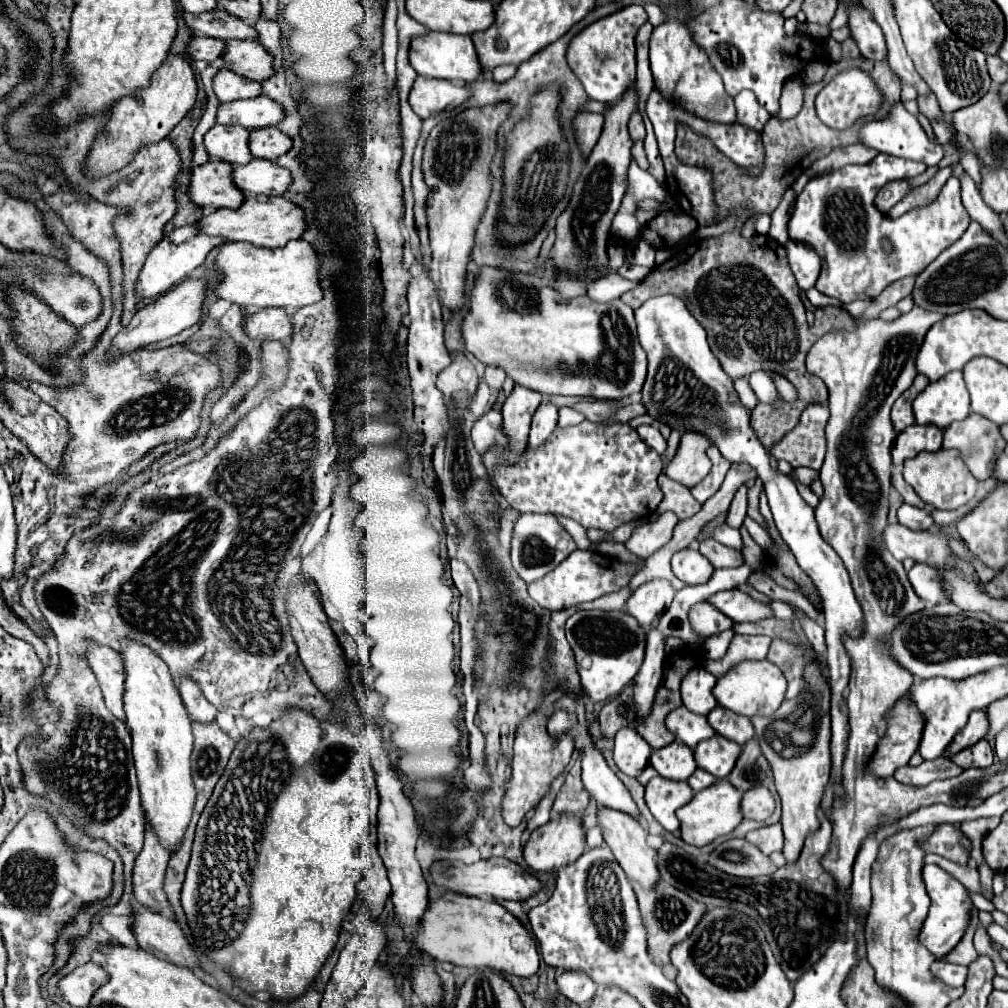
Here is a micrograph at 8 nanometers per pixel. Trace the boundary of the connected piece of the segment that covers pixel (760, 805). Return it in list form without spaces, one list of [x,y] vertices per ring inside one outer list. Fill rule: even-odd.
[[[755,786],[743,794],[741,800],[743,818],[763,822],[773,814],[773,810],[775,810],[775,800],[765,786]]]

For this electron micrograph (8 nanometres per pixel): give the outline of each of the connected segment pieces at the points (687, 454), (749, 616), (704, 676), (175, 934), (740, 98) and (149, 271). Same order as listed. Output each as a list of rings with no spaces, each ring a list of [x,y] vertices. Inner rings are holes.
[[[687,432],[681,436],[679,450],[675,458],[667,464],[665,474],[687,486],[693,488],[709,474],[709,458],[705,456],[705,450],[711,446],[711,442],[697,432]]]
[[[737,588],[713,594],[707,598],[707,602],[729,616],[733,622],[757,622],[771,616],[771,608],[767,604],[753,600],[747,592]]]
[[[703,666],[691,668],[681,682],[683,706],[695,714],[707,714],[711,708],[717,706],[711,694],[715,682],[717,678],[711,672],[707,672]]]
[[[135,906],[131,914],[131,932],[137,944],[155,954],[157,958],[169,960],[179,966],[195,968],[199,966],[197,956],[185,940],[185,934],[175,924],[175,920],[165,918],[159,912],[153,912],[145,906]]]
[[[743,90],[741,94],[735,96],[735,108],[737,108],[739,124],[755,128],[759,132],[771,118],[771,114],[767,114],[767,110],[763,110],[763,106],[759,106],[759,102],[757,102],[755,94],[751,94],[751,90]]]
[[[195,224],[181,226],[181,228],[175,228],[173,232],[165,234],[163,240],[149,252],[149,256],[145,260],[145,266],[139,272],[137,286],[135,286],[137,296],[141,300],[155,300],[157,296],[169,292],[179,282],[183,282],[195,268],[199,268],[205,262],[205,258],[209,256],[209,252],[215,246],[223,244],[223,242],[225,242],[223,238],[211,238],[211,236],[199,234],[199,230],[197,230]]]

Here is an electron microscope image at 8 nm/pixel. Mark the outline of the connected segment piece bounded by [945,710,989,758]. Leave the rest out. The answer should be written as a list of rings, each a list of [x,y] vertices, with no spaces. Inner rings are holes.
[[[975,710],[975,712],[971,712],[969,722],[967,722],[967,726],[963,728],[963,732],[959,732],[959,734],[953,738],[953,742],[949,744],[949,748],[945,750],[945,758],[951,758],[951,756],[955,756],[957,752],[961,752],[963,748],[967,748],[967,746],[979,742],[981,738],[985,738],[985,734],[987,734],[987,730],[989,730],[989,722],[987,722],[987,714],[983,714],[983,712],[985,712],[985,710]]]

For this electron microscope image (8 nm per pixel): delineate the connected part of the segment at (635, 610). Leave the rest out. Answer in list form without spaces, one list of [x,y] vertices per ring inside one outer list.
[[[653,580],[639,586],[627,600],[625,612],[631,614],[643,630],[651,628],[651,622],[661,616],[661,612],[671,604],[675,596],[673,586],[667,580]]]

